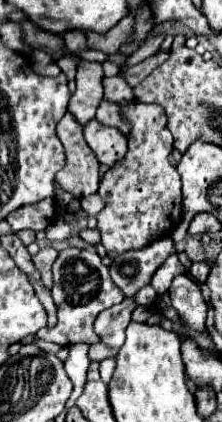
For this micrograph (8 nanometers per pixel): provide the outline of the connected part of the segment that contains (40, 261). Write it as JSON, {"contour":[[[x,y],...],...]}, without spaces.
{"contour":[[[51,247],[41,249],[41,251],[33,257],[33,263],[35,263],[35,267],[37,267],[39,275],[41,275],[43,285],[47,285],[47,289],[51,289],[51,285],[53,285],[53,279],[51,279],[51,263],[55,261],[55,257],[57,257],[57,251],[51,249]]]}

